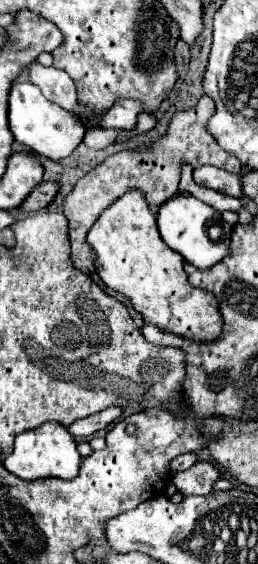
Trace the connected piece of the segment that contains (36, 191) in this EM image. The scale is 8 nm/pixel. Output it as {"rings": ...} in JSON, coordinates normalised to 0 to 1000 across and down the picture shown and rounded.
{"rings":[[[163,321],[116,339],[116,346],[93,353],[93,360],[70,371],[101,374],[101,378],[178,371],[209,356],[225,335],[233,335],[233,328],[217,321]]]}

